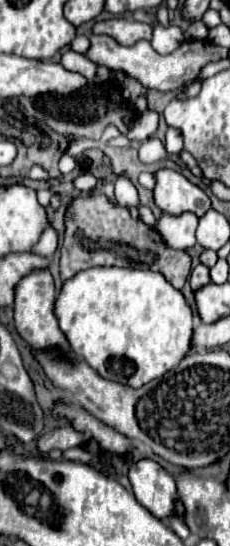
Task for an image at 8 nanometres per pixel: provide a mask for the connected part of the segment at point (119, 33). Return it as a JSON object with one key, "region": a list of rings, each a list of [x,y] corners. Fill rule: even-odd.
{"region":[[[113,18],[105,22],[97,22],[93,26],[93,34],[107,34],[115,38],[115,42],[121,46],[133,46],[139,40],[151,40],[153,26],[125,18]]]}

